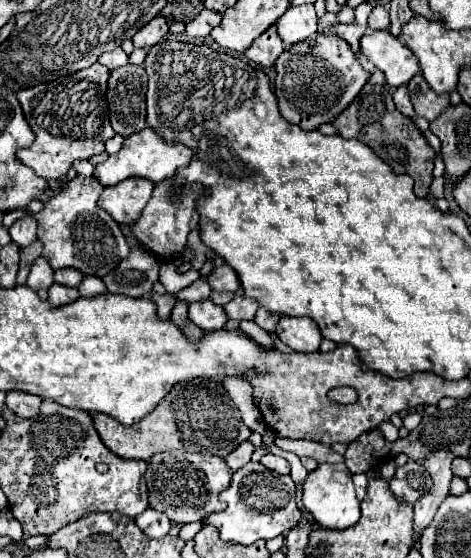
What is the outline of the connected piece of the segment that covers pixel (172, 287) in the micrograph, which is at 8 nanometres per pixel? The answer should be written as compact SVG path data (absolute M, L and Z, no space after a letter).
M163 262L161 264L161 272L159 272L159 282L167 288L169 294L177 294L183 286L193 284L199 278L197 270L187 270L187 272L179 272L175 268L173 262Z

